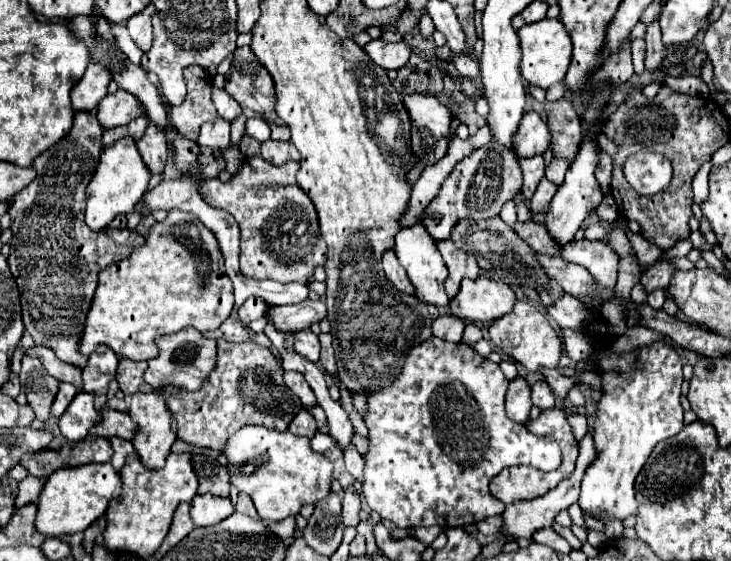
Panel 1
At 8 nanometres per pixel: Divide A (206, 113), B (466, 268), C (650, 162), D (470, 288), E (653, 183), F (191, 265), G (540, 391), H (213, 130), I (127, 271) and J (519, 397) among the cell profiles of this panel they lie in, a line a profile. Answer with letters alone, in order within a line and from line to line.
A
B
C E
D
F I
G
H
J

